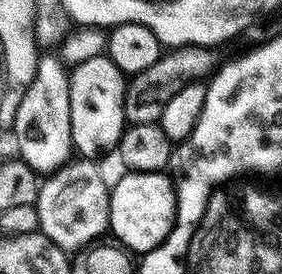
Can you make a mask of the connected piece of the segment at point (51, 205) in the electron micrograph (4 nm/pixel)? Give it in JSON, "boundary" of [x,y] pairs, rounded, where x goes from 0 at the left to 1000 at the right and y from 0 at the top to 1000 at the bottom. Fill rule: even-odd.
{"boundary":[[[252,580],[138,672],[135,719],[124,734],[131,785],[142,796],[138,847],[227,912],[287,916],[330,898],[358,869],[348,861],[362,847],[372,854],[390,832],[394,679],[383,661],[376,675],[376,646],[348,620],[348,602],[351,591],[333,580]]]}

